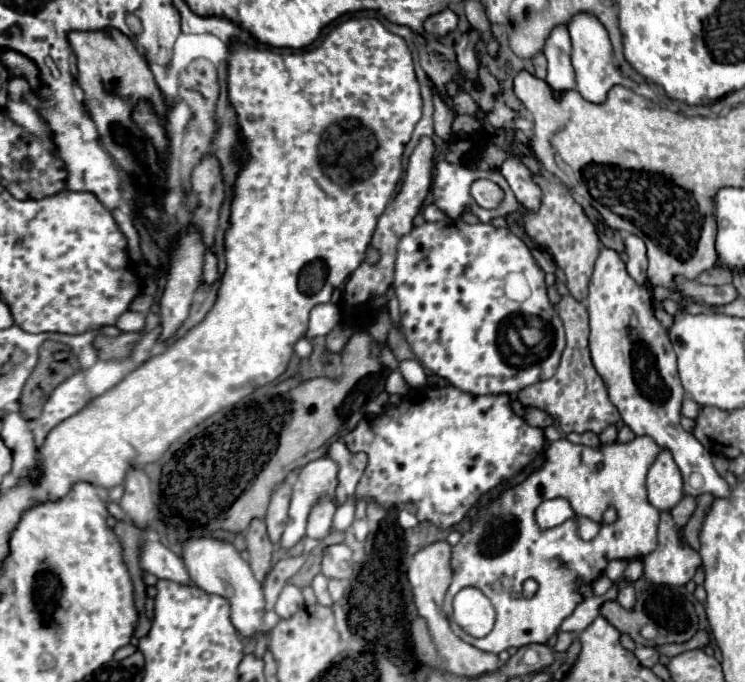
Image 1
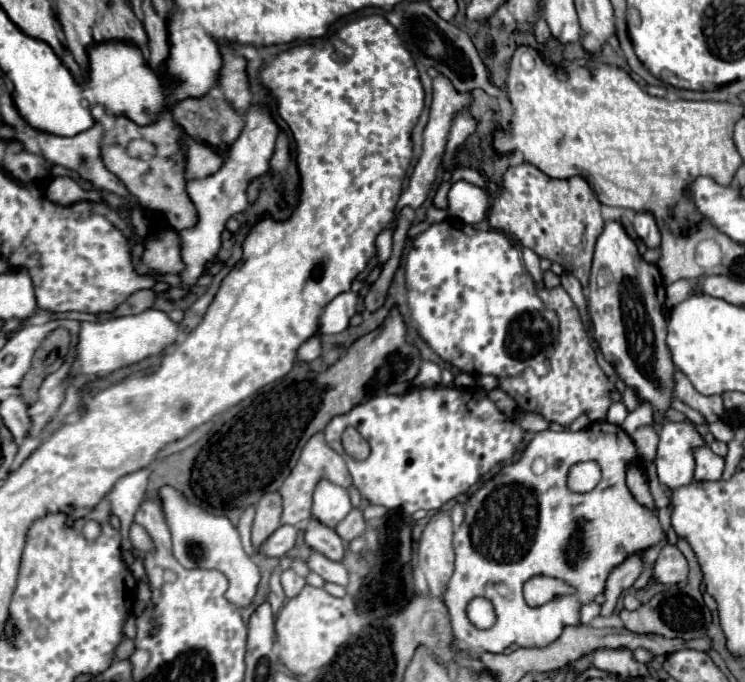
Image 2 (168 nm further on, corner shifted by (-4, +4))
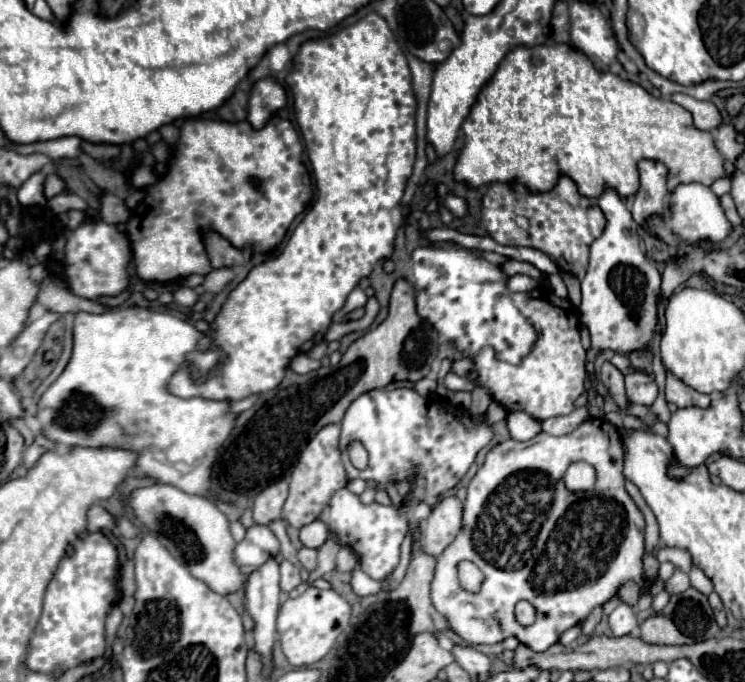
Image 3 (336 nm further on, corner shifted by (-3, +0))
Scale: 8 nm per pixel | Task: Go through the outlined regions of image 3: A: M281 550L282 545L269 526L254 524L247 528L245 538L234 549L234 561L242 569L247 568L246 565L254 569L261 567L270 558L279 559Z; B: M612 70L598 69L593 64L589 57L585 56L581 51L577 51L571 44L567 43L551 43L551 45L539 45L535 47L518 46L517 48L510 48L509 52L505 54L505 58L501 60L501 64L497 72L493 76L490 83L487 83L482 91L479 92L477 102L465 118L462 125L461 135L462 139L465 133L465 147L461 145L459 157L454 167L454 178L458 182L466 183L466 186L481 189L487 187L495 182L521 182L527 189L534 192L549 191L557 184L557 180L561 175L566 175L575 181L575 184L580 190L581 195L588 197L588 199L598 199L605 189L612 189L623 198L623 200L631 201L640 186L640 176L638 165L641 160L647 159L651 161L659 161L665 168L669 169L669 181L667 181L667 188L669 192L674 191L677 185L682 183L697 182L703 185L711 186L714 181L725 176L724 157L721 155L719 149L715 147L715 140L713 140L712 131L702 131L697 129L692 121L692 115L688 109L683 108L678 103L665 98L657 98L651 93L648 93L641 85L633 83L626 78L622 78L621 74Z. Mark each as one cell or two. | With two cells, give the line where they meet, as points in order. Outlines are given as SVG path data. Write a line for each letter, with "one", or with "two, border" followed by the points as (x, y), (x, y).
A: one
B: one

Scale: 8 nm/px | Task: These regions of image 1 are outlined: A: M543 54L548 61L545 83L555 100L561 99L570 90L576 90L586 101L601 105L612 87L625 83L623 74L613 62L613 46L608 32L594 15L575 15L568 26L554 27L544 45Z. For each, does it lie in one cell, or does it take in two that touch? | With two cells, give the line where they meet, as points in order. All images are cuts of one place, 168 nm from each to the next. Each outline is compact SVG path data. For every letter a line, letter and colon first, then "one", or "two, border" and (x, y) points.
A: two, border (567, 26), (570, 58), (575, 89)

